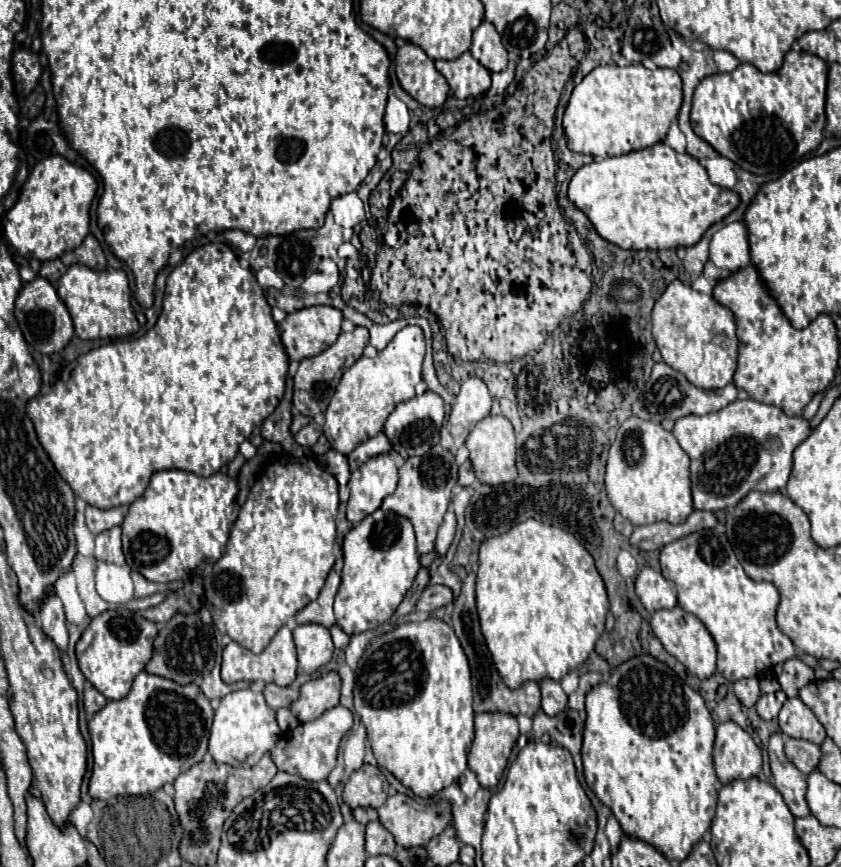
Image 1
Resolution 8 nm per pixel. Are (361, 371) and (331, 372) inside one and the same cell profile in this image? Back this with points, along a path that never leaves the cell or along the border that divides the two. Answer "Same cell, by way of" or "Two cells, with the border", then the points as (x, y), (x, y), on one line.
Two cells, with the border (322, 416), (344, 372), (363, 356)

